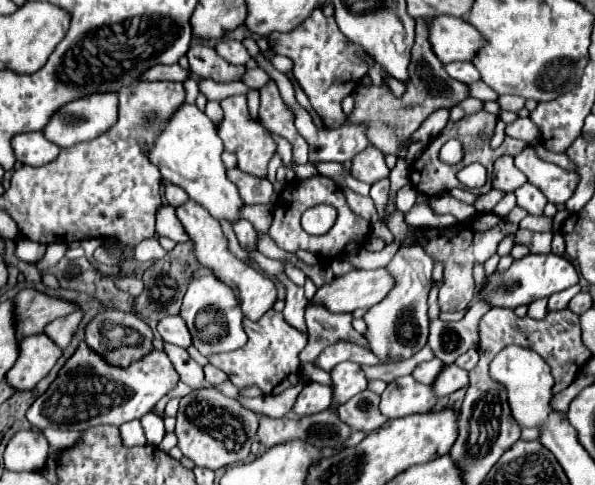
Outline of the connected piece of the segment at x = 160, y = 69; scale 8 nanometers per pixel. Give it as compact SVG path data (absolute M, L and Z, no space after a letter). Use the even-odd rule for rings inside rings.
M153 65L141 77L141 81L183 81L187 79L187 71L175 65Z

